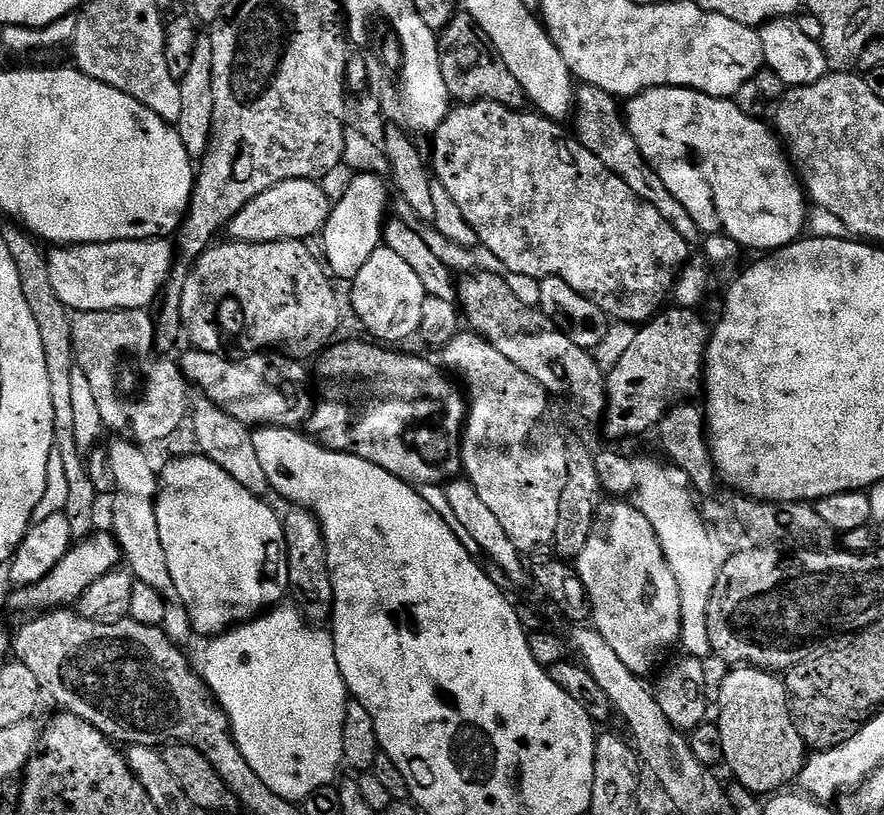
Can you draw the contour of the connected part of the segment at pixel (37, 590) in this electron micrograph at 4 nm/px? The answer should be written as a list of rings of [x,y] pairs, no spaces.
[[[93,531],[92,535],[77,539],[62,560],[50,570],[50,574],[46,574],[46,578],[36,584],[17,587],[12,596],[13,606],[36,608],[32,610],[60,610],[65,606],[75,605],[81,594],[94,586],[94,582],[98,582],[98,578],[102,578],[107,572],[117,571],[122,560],[120,546],[111,531],[100,531]]]

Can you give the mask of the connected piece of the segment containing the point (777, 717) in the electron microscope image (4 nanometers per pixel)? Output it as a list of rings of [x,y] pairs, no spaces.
[[[736,666],[720,684],[720,733],[722,734],[722,750],[724,764],[732,767],[735,783],[757,794],[776,794],[785,786],[797,779],[800,767],[806,759],[806,745],[804,739],[792,721],[792,712],[788,708],[788,689],[785,681],[779,675],[763,668],[751,666]]]

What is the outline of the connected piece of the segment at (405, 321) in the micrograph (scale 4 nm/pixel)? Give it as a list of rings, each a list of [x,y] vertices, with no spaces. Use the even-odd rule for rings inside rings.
[[[382,246],[370,254],[370,262],[358,270],[356,277],[350,281],[350,288],[352,312],[360,319],[361,326],[372,335],[369,337],[380,342],[392,342],[388,340],[404,340],[419,333],[424,287],[418,274],[414,274],[414,269],[403,258],[398,258],[394,250]]]

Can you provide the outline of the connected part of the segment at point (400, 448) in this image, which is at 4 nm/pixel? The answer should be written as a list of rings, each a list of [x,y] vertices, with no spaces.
[[[348,340],[345,344],[336,342],[319,353],[318,359],[315,361],[315,363],[317,362],[316,372],[314,368],[314,392],[318,399],[306,421],[307,435],[311,436],[317,444],[321,444],[323,448],[329,448],[331,452],[348,452],[351,456],[357,456],[366,462],[374,462],[374,466],[382,466],[382,470],[394,474],[399,480],[405,480],[407,484],[413,486],[422,484],[443,485],[449,478],[459,477],[462,472],[460,438],[464,431],[466,419],[466,400],[461,389],[459,387],[457,387],[458,389],[451,388],[447,378],[443,376],[445,373],[439,367],[436,369],[430,361],[423,360],[420,356],[407,356],[404,352],[391,352],[388,349],[391,347],[381,346],[376,342],[368,343],[372,344],[363,344],[360,340]]]

